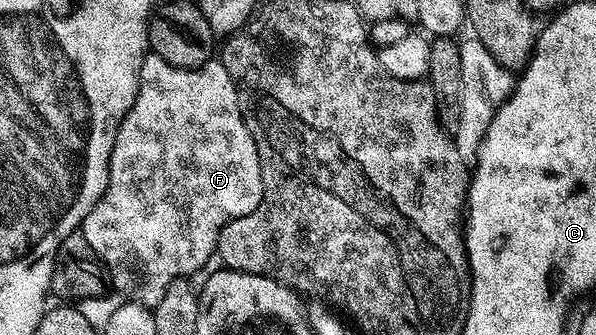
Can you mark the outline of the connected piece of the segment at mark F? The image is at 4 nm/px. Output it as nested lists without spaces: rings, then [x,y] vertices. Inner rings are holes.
[[[151,52],[145,53],[140,65],[140,83],[136,99],[116,127],[116,139],[112,145],[108,165],[106,192],[102,192],[98,204],[94,204],[94,208],[85,216],[82,223],[82,232],[90,248],[106,267],[111,289],[125,299],[140,302],[149,308],[156,306],[158,300],[162,300],[162,292],[166,292],[166,288],[173,280],[192,276],[195,270],[200,270],[207,264],[208,257],[213,257],[220,230],[230,219],[246,216],[260,206],[262,196],[266,193],[266,177],[264,178],[263,172],[260,171],[260,150],[256,147],[256,142],[252,139],[243,116],[240,115],[239,93],[241,94],[238,83],[232,79],[230,72],[226,72],[226,68],[218,60],[206,62],[194,70],[187,70],[171,66],[166,60],[162,60],[162,56]]]

